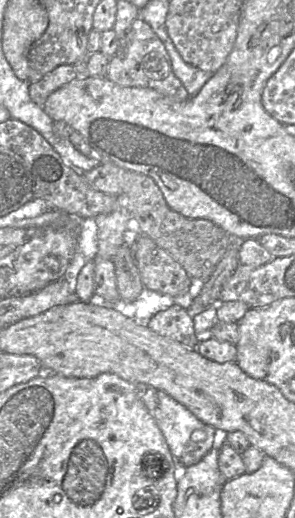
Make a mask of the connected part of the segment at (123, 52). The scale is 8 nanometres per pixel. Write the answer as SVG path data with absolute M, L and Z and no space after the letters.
M140 17L134 19L125 42L121 44L118 52L109 59L106 79L123 87L153 89L178 102L185 101L190 97L180 80L174 75L164 45L151 27Z

